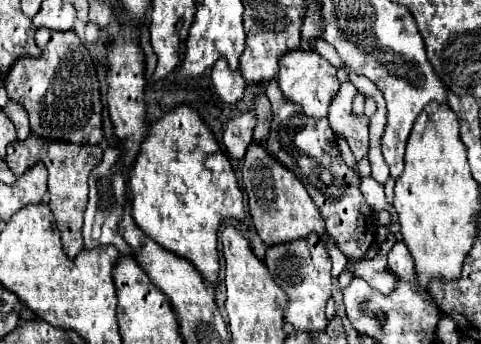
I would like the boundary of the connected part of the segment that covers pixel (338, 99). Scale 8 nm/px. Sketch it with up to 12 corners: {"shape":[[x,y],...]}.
{"shape":[[348,81],[332,97],[328,121],[354,157],[369,151],[368,121],[352,115],[358,89]]}

